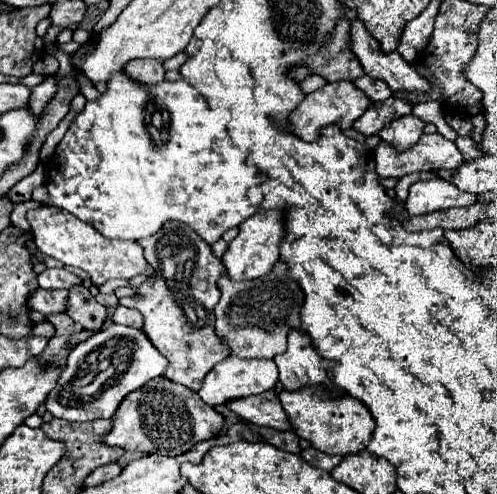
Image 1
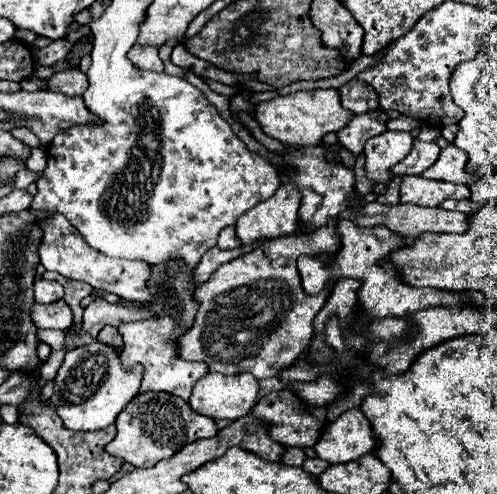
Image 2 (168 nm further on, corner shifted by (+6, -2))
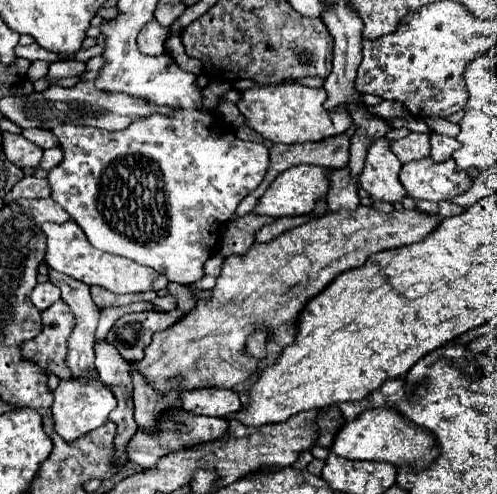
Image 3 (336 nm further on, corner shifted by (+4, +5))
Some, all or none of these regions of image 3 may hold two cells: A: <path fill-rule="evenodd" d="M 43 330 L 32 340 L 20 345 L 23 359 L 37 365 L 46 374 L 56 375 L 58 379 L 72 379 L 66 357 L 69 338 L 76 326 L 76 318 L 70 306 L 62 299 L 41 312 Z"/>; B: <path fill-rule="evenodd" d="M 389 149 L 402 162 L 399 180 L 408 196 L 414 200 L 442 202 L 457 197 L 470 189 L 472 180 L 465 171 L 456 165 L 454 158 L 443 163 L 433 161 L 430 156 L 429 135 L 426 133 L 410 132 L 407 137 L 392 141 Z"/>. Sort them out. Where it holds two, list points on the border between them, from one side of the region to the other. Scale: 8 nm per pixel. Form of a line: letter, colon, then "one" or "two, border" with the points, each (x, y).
A: one
B: two, border (429, 156), (409, 160), (402, 164)

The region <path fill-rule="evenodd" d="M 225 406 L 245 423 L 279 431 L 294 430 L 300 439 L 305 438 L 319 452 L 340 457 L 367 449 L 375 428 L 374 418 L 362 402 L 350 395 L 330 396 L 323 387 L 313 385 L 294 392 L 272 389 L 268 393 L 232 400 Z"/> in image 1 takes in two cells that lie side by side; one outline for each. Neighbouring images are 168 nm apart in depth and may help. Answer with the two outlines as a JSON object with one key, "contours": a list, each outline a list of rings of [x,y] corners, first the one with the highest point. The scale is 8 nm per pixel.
{"contours":[[[[313,385],[294,392],[280,388],[278,393],[296,435],[305,438],[319,452],[344,457],[367,449],[375,421],[368,408],[356,398],[350,395],[333,397],[323,387]]],[[[276,389],[268,393],[232,400],[225,406],[228,406],[228,409],[236,413],[245,423],[279,431],[294,430]]]]}

